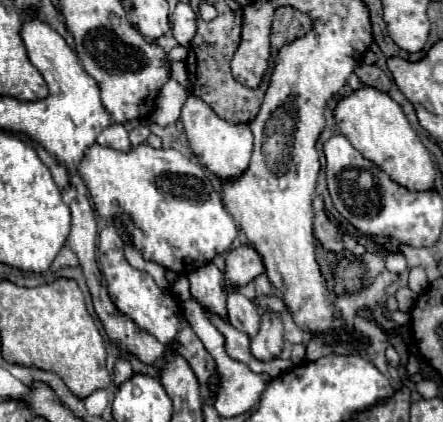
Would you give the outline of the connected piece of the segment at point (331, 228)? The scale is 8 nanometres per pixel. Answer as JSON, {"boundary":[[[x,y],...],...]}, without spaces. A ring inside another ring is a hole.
{"boundary":[[[315,196],[313,198],[313,212],[315,212],[315,238],[321,242],[321,246],[325,250],[333,250],[337,254],[343,254],[343,240],[341,234],[337,230],[337,226],[327,218],[325,214],[325,206],[323,206],[323,198]]]}

